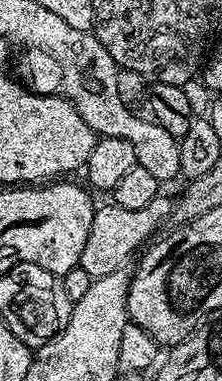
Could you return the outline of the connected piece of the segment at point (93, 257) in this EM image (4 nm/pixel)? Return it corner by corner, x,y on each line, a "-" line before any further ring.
166,194
152,198
152,202
148,202
148,206
143,206
140,210
124,210
124,206
113,202
107,202
103,208
102,205
95,207
92,226
88,230
87,240
84,241
84,251
80,254
78,267
88,270
92,278
107,276
116,270
126,268
130,255
134,251
137,253
155,235
153,232
165,220
169,221
171,216
172,200
171,197
166,197

